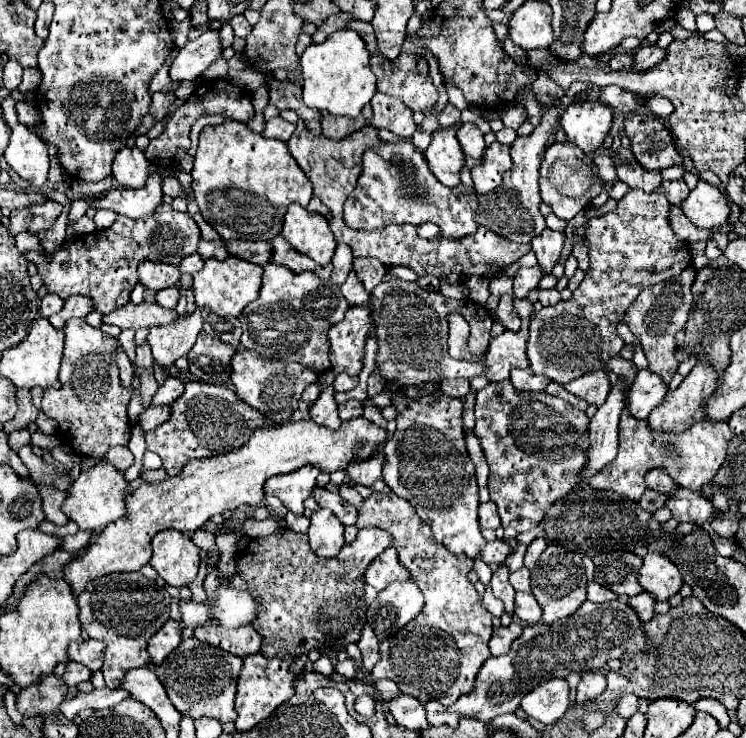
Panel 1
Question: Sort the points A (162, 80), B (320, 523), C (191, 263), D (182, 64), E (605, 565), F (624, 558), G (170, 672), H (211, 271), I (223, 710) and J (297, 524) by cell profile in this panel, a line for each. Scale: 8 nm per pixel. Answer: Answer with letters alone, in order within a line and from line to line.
A
B
C
D
E F
G I
H
J

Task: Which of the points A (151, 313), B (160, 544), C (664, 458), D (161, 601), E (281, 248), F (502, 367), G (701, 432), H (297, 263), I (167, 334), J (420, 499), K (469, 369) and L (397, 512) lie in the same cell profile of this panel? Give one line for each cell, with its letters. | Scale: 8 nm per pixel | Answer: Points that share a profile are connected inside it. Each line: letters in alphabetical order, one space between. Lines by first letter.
A
B
C G
D
E H
F
I
J
K
L

